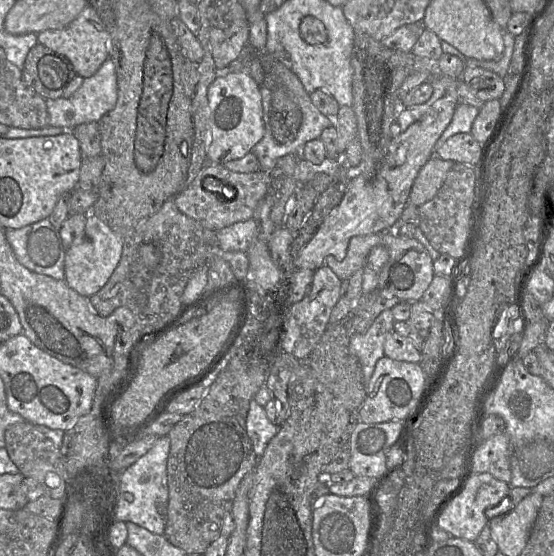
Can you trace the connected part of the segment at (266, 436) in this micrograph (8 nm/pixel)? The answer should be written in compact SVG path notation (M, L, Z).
M254 399L250 402L246 419L246 430L255 454L260 457L269 441L277 434L279 426L270 421L265 409Z

